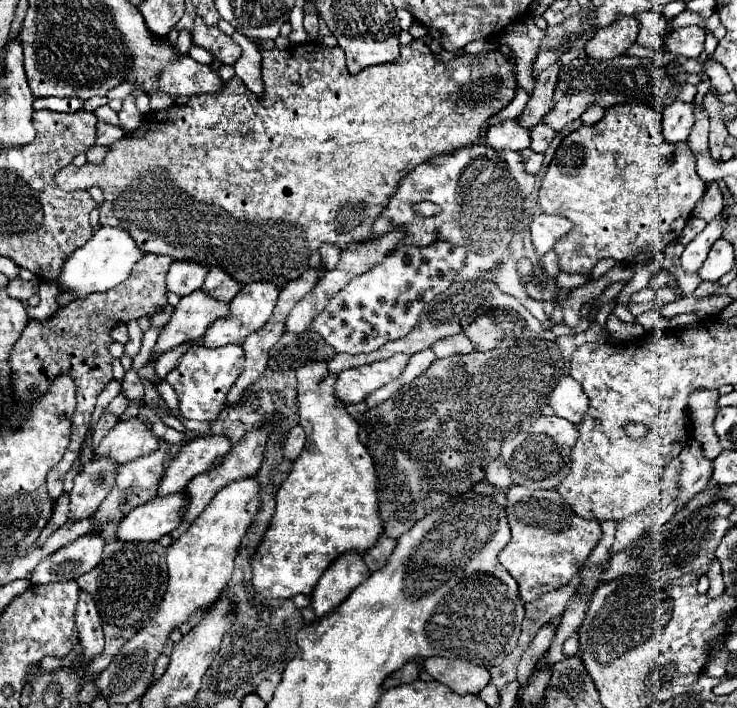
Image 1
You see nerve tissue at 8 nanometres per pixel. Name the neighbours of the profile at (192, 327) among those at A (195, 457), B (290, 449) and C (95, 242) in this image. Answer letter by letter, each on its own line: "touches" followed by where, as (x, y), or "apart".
A: apart
B: apart
C: apart

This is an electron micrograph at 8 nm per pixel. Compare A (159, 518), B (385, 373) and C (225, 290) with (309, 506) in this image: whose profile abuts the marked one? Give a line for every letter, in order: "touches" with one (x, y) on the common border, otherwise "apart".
A: apart
B: touches (336, 393)
C: apart

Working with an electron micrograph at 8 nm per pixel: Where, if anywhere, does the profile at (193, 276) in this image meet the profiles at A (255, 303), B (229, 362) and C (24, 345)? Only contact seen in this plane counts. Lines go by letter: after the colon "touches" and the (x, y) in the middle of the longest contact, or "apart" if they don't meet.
A: apart
B: apart
C: touches (166, 275)

